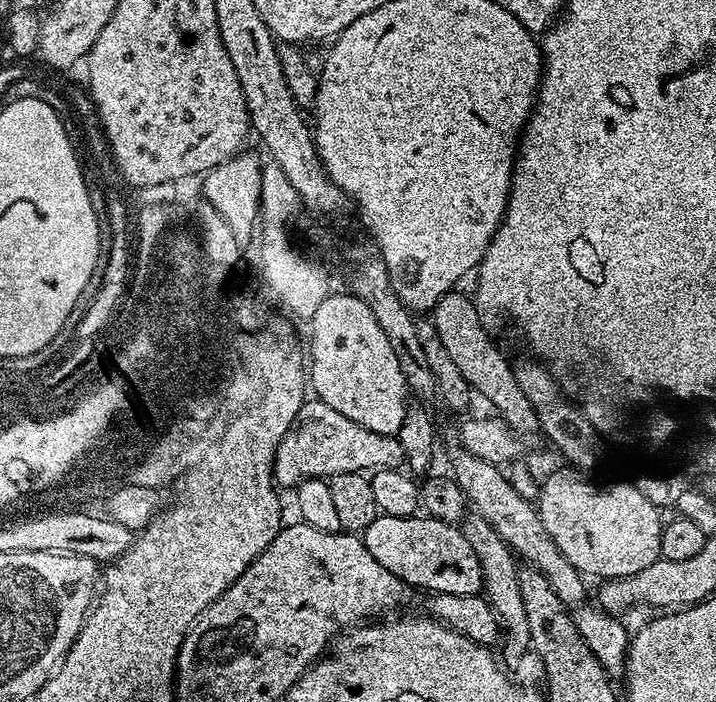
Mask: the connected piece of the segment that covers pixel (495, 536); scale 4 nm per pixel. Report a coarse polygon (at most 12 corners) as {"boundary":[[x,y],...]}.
{"boundary":[[488,520],[462,528],[502,625],[503,659],[532,647],[517,557]]}

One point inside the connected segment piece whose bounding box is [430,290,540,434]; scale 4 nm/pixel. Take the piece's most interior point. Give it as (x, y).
(486, 370)

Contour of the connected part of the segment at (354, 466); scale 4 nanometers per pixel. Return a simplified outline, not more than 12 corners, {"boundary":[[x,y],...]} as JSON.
{"boundary":[[318,398],[299,408],[273,460],[280,485],[397,469],[396,436]]}

